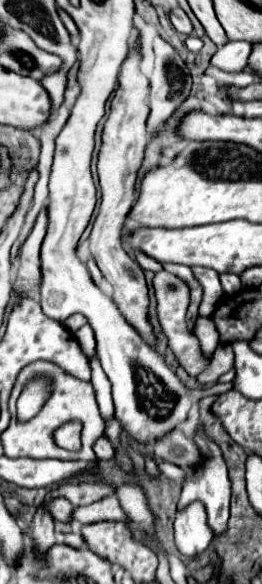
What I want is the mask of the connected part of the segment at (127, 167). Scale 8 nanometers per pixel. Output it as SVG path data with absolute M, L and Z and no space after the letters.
M133 48L131 56L125 60L121 74L119 74L119 90L115 92L115 98L111 102L111 114L105 122L103 128L103 146L99 152L99 186L101 186L101 208L95 218L89 242L91 242L91 254L97 260L97 266L101 268L103 276L107 282L113 286L113 302L117 308L123 312L125 320L131 320L135 330L151 344L155 346L153 338L153 326L149 324L147 318L147 284L141 266L131 258L123 244L121 244L121 232L127 220L127 214L135 202L135 180L137 172L143 162L143 150L149 142L147 138L147 116L149 116L149 106L147 106L147 90L149 90L149 80L141 74L139 70L141 64L141 50Z

